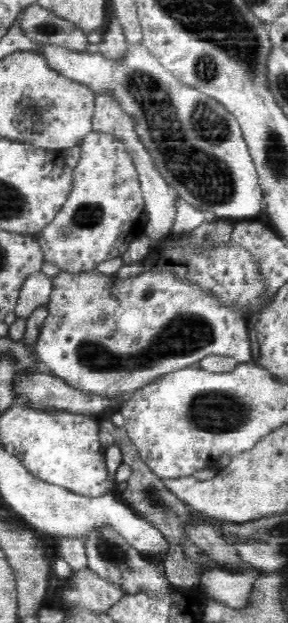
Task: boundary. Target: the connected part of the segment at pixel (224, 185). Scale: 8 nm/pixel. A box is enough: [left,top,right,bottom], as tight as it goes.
[32,43,263,218]

